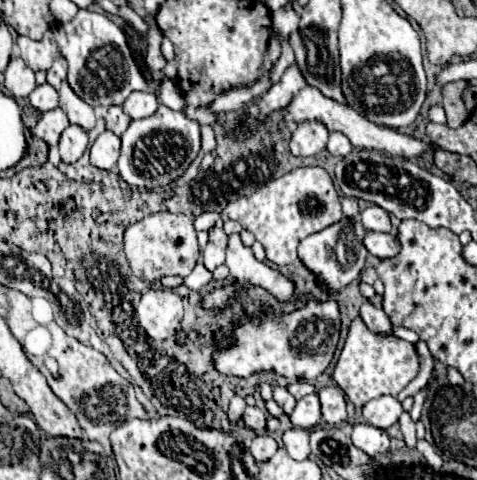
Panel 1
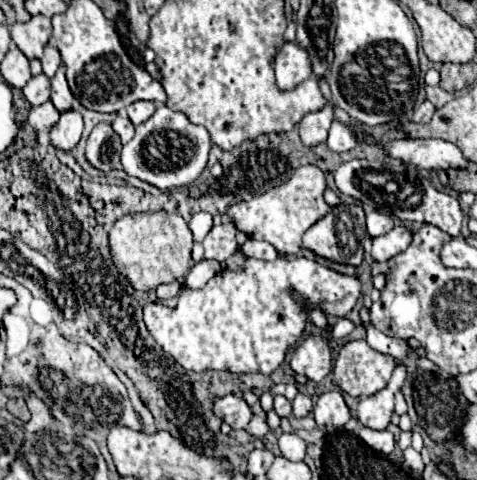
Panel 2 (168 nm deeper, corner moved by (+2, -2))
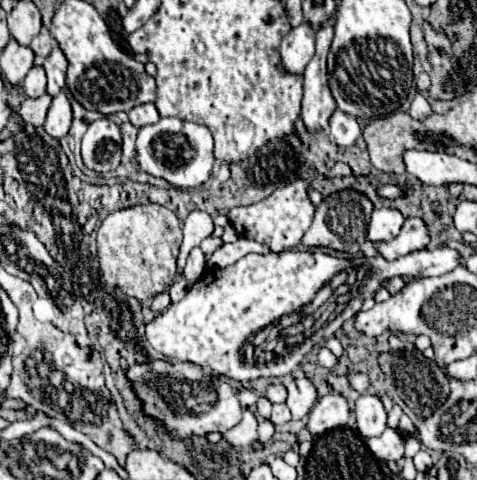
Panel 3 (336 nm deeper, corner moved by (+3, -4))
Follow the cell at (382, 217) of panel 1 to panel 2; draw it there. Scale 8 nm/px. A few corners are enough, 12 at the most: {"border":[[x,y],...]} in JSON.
{"border":[[366,214],[368,234],[382,236],[394,228],[392,216]]}

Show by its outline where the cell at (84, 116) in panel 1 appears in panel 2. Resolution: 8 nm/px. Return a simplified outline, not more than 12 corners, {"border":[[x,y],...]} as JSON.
{"border":[[58,68],[52,82],[50,100],[60,112],[78,108],[64,70]]}

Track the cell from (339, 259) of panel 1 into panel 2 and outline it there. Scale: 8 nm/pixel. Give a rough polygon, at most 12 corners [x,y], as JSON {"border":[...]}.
{"border":[[338,204],[306,230],[302,246],[358,266],[362,206]]}

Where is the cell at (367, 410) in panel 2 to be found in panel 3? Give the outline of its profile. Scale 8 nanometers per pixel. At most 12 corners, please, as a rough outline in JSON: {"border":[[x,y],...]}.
{"border":[[363,394],[355,402],[357,432],[363,439],[387,428],[379,396]]}

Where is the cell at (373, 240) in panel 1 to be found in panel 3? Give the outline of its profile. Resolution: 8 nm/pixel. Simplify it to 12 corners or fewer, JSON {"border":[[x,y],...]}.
{"border":[[407,218],[399,236],[379,242],[385,260],[429,244],[421,218]]}

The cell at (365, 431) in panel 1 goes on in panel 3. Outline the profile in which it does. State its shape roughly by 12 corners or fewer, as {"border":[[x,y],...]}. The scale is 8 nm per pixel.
{"border":[[387,428],[367,446],[385,462],[403,458],[401,432]]}

